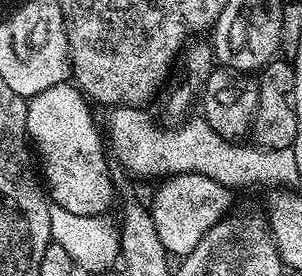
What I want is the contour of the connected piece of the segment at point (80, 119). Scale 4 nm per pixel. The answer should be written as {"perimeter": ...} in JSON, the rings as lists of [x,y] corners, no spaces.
{"perimeter":[[[63,82],[51,89],[43,89],[43,93],[32,96],[28,104],[25,130],[28,142],[39,160],[39,171],[43,176],[48,198],[54,204],[80,217],[106,214],[109,211],[108,207],[113,203],[113,179],[109,176],[110,160],[107,158],[107,147],[103,142],[102,132],[101,135],[97,132],[97,123],[89,112],[90,100],[86,99],[76,86]]]}

